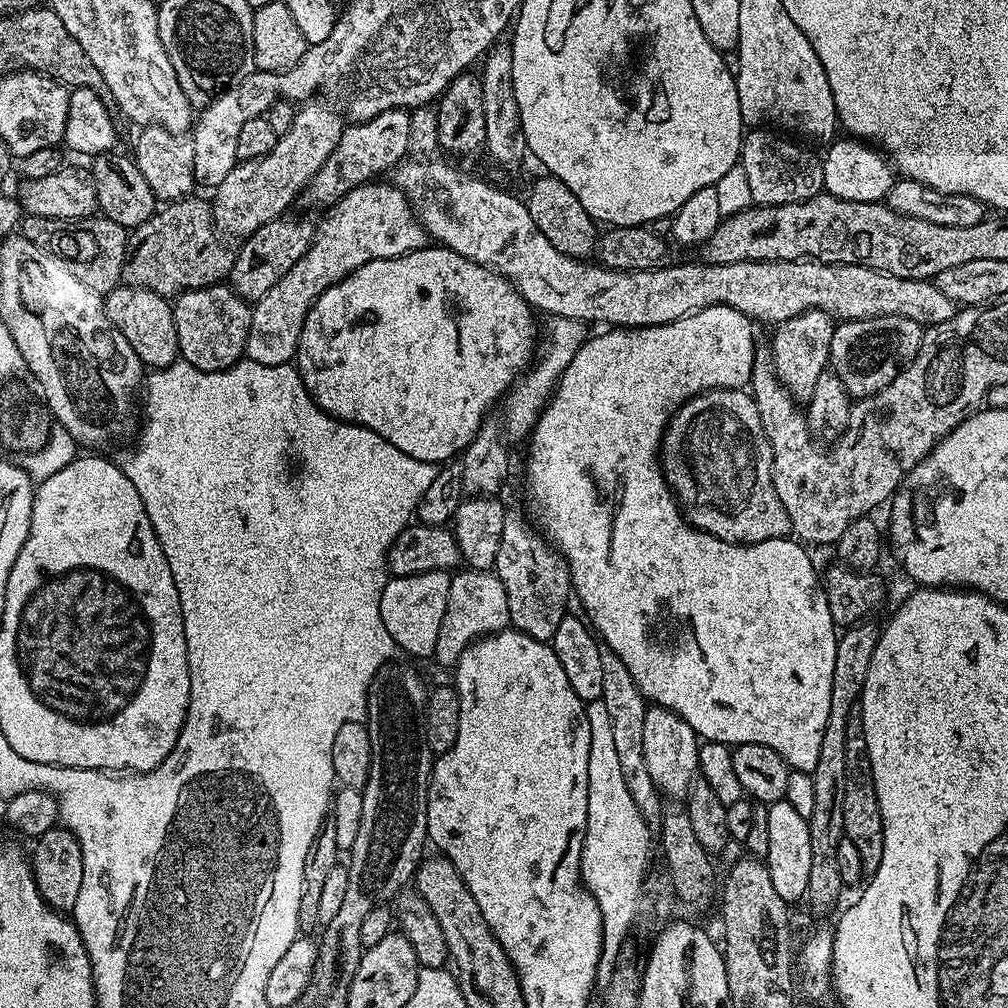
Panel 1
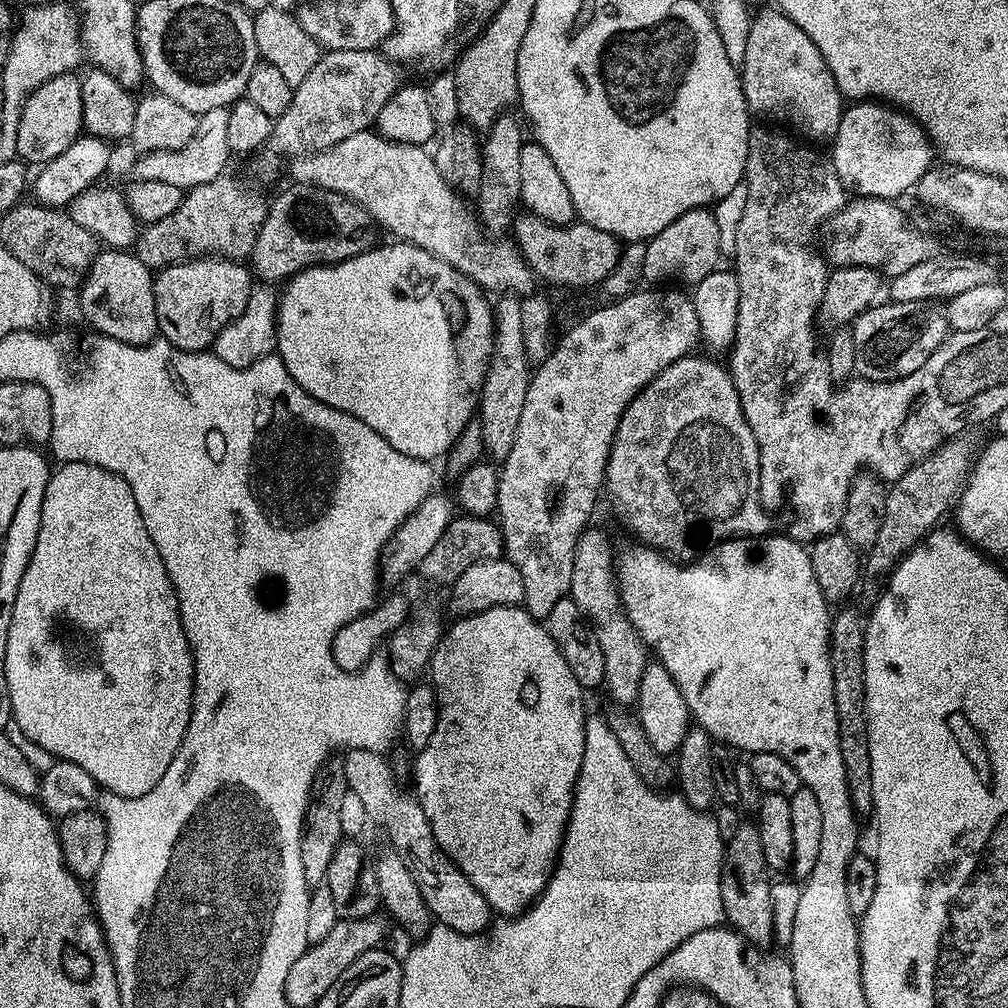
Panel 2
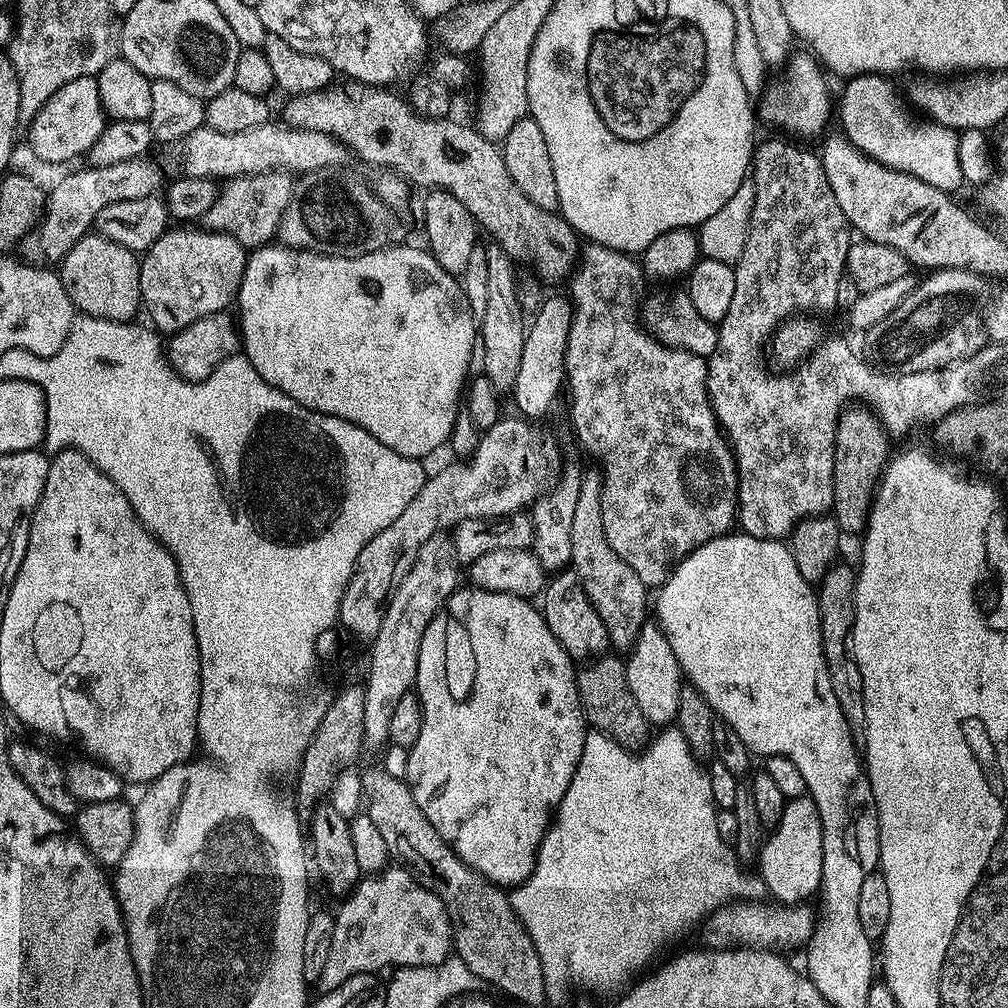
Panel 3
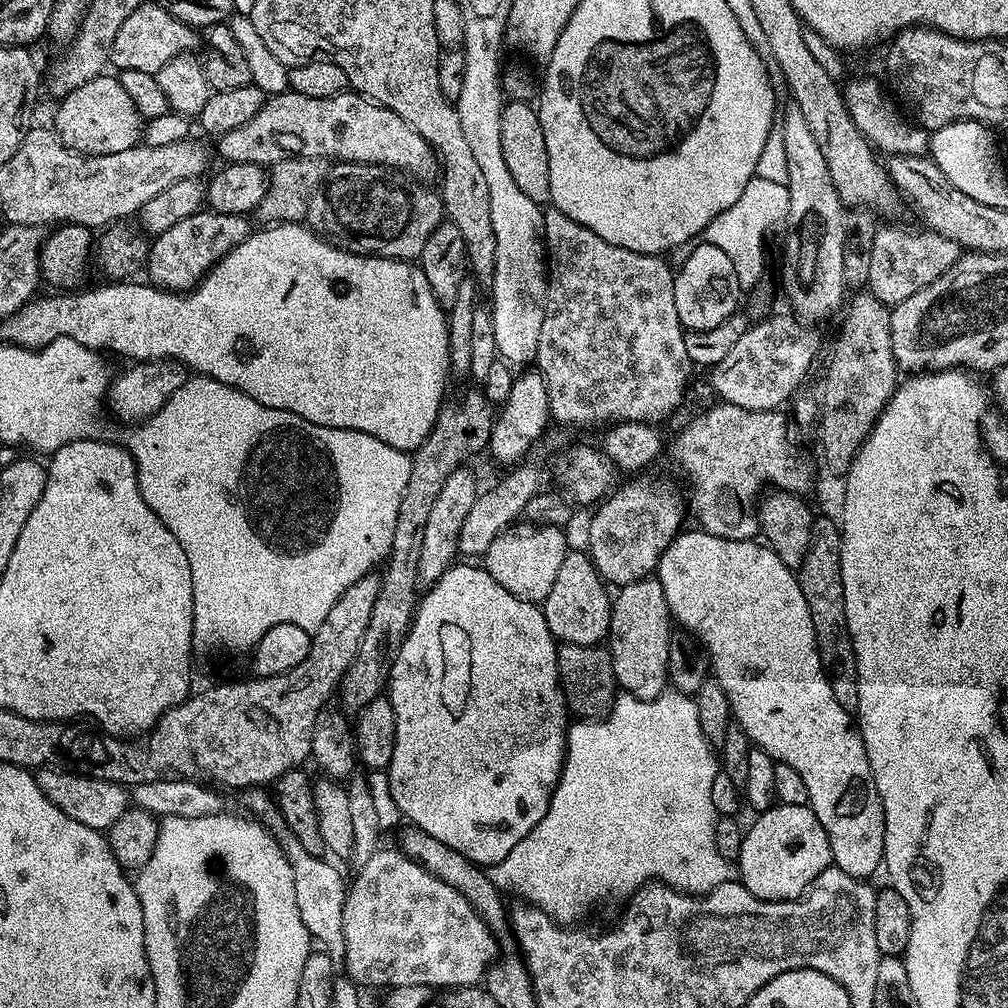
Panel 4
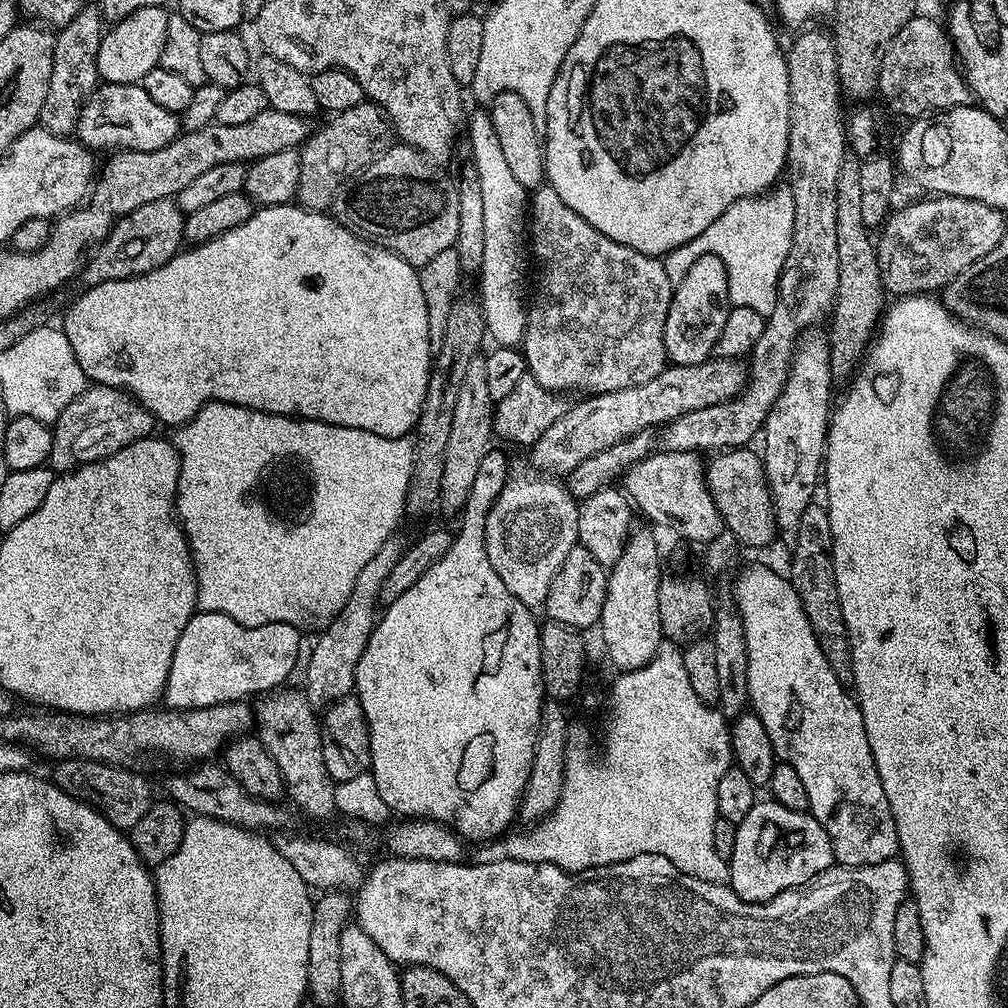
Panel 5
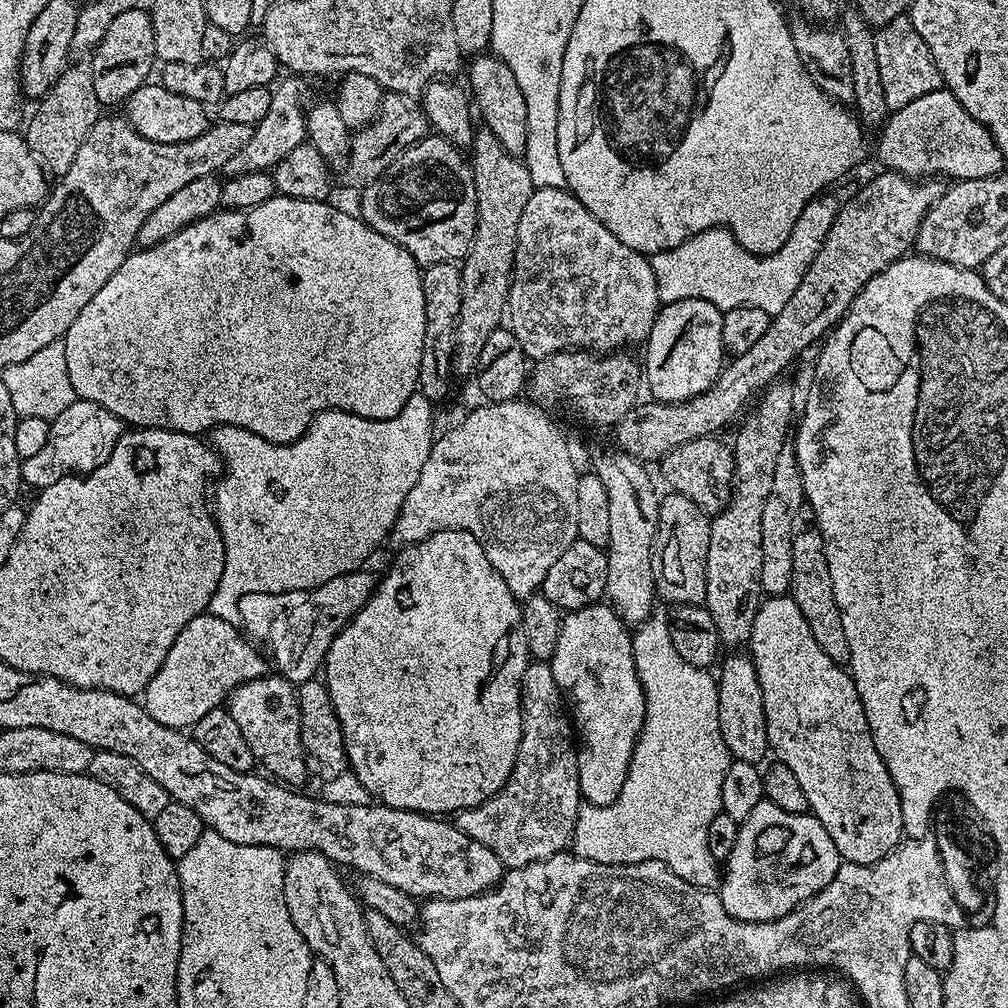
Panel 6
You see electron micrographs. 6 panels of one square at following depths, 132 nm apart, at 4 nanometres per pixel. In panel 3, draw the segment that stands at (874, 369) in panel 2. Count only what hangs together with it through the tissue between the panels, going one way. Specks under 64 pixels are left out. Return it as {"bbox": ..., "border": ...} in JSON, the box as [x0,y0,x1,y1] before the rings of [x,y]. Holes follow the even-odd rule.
{"bbox":[863,268,990,372],"border":[[[954,268],[932,270],[925,276],[928,277],[922,280],[919,287],[912,291],[894,311],[886,314],[882,322],[878,322],[863,333],[863,355],[877,369],[921,372],[922,370],[944,368],[950,362],[964,360],[984,347],[986,343],[985,312],[990,300],[990,295],[988,296],[989,277],[981,276],[968,269]]]}

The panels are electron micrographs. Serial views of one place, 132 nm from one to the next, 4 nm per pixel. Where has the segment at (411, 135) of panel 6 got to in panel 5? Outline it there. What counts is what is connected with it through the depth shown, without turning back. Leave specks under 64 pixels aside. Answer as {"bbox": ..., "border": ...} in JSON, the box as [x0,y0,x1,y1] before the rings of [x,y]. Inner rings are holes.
{"bbox":[296,102,394,212],"border":[[[371,102],[354,106],[333,115],[329,124],[313,131],[299,149],[300,174],[296,200],[299,207],[309,212],[331,209],[332,200],[356,173],[370,166],[393,143],[394,129],[387,114]]]}

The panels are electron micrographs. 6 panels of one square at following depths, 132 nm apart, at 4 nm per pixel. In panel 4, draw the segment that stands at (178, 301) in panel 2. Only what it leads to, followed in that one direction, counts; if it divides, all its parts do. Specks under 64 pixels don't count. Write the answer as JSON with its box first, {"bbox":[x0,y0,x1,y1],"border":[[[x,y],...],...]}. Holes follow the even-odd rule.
{"bbox":[146,210,250,292],"border":[[[201,210],[182,218],[175,226],[170,226],[151,241],[146,265],[147,279],[165,292],[191,292],[223,256],[230,254],[250,235],[248,216],[222,214],[211,210]]]}

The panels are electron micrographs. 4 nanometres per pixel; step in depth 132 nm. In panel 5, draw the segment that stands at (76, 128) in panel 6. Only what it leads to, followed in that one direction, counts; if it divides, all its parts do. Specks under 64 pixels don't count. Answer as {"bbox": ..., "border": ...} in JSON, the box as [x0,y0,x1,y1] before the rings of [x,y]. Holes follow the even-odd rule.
{"bbox":[39,3,106,137],"border":[[[88,3],[70,22],[55,33],[54,66],[50,70],[50,86],[46,102],[42,102],[39,123],[59,136],[71,137],[76,130],[76,123],[84,103],[98,87],[96,63],[98,46],[106,31],[106,21],[101,9],[95,3]]]}

